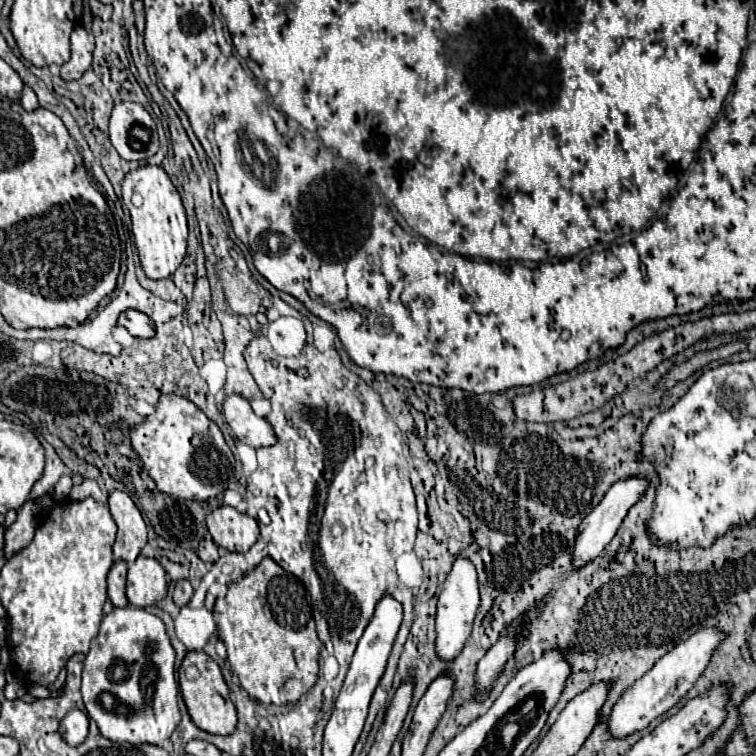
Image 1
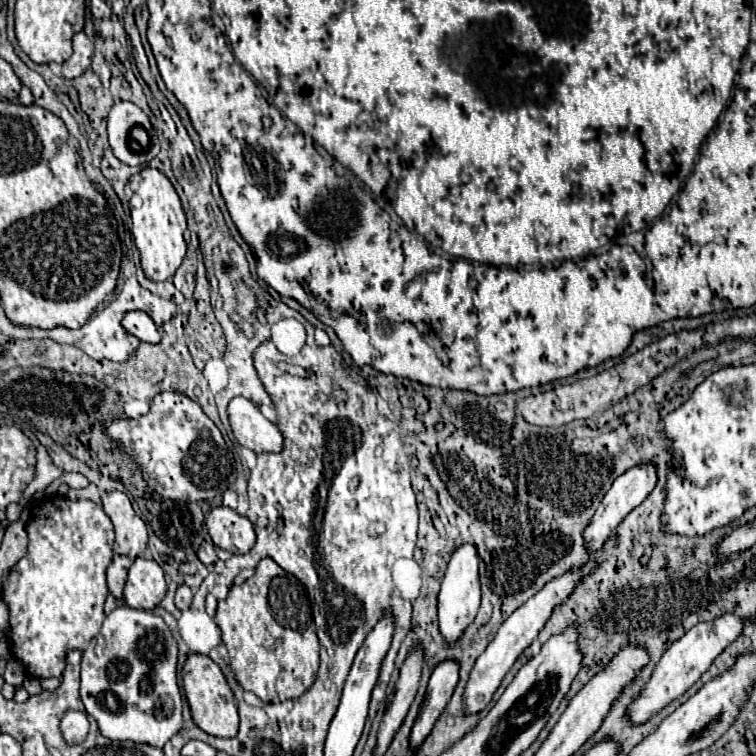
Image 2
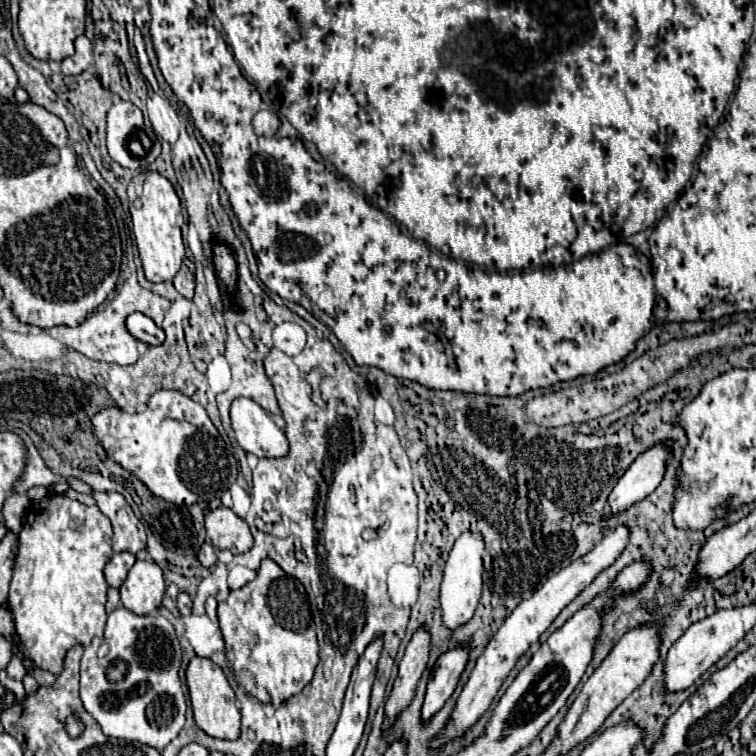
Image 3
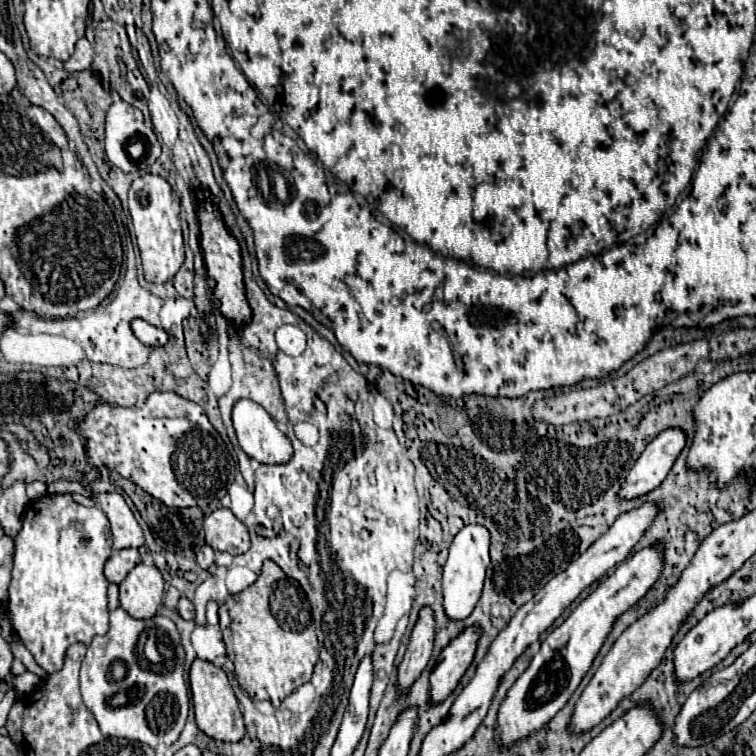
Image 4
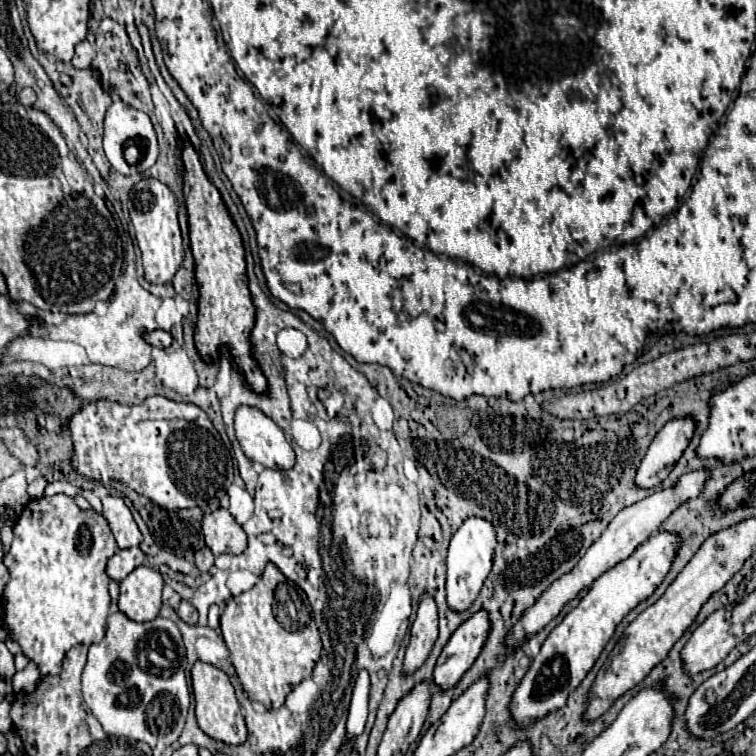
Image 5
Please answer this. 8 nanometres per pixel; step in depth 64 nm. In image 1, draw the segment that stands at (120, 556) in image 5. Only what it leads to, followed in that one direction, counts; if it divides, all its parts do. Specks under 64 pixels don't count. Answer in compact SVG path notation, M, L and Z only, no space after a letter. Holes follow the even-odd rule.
M116 560L108 574L108 598L114 606L126 606L128 598L124 594L126 588L126 568L128 564L124 560Z

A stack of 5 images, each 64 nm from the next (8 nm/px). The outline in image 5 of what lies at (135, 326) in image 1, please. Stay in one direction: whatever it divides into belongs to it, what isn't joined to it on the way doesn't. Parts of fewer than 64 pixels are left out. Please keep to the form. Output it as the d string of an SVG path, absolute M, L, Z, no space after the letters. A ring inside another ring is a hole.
M156 330L156 332L150 332L148 334L148 342L152 346L158 346L158 348L168 348L172 344L172 336L170 332L164 332L164 330Z

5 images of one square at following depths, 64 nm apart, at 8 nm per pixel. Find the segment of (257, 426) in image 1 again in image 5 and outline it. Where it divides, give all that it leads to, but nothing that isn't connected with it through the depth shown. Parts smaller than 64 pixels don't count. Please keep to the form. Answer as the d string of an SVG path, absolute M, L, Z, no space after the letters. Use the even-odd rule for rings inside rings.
M240 406L234 416L234 426L236 426L236 438L240 442L240 448L248 460L258 462L270 470L290 470L294 466L296 456L292 444L286 440L282 428L274 420L264 416L260 410L250 406Z

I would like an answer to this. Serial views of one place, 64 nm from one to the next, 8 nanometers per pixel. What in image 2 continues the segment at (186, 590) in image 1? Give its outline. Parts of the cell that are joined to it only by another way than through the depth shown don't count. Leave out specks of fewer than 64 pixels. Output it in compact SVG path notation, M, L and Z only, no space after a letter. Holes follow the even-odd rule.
M178 586L174 602L176 602L178 610L182 610L182 612L184 612L184 610L188 610L188 608L190 608L190 604L192 604L192 590L190 590L188 586Z

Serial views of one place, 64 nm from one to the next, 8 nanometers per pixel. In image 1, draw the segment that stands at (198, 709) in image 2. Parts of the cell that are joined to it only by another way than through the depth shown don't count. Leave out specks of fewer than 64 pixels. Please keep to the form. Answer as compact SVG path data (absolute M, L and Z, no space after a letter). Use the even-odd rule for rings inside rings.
M188 652L180 670L178 670L178 682L180 682L180 690L182 690L182 698L188 706L188 714L192 718L192 722L210 732L210 734L220 734L220 736L228 736L236 730L236 708L230 700L230 690L222 678L220 666L206 654L206 652ZM188 666L196 666L198 668L198 678L188 680L184 674L184 668Z

